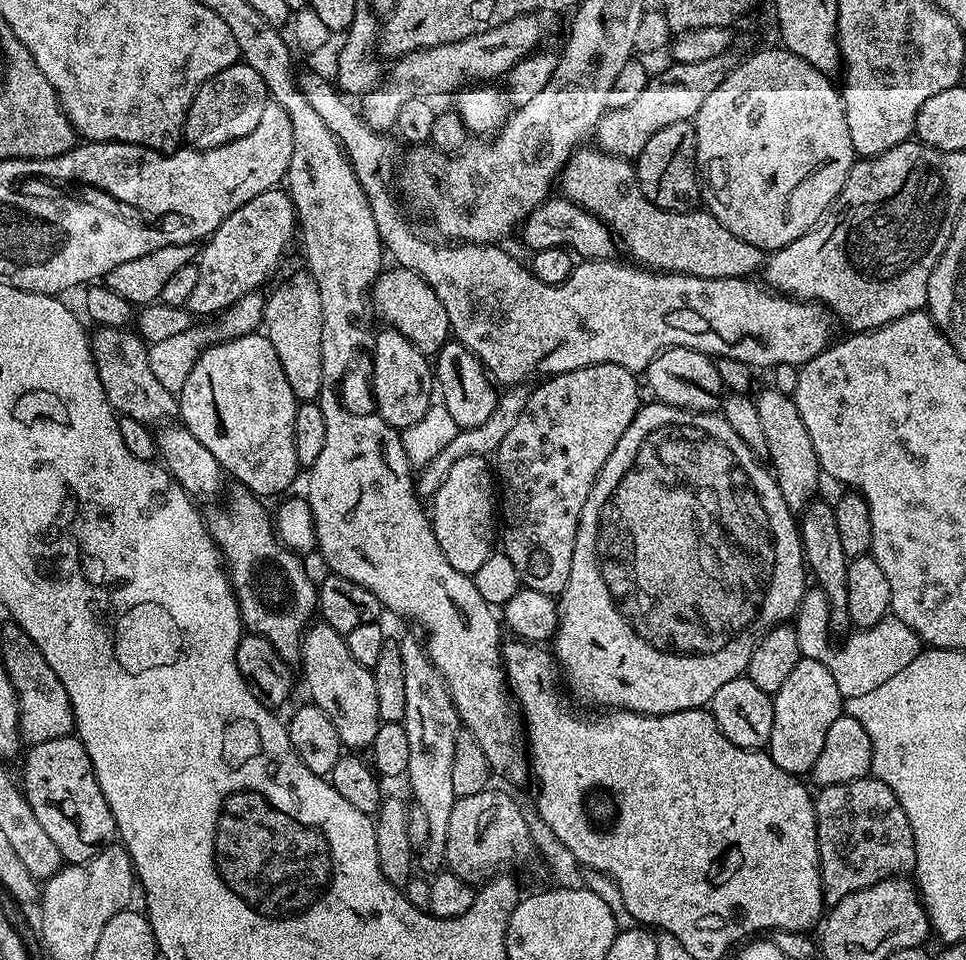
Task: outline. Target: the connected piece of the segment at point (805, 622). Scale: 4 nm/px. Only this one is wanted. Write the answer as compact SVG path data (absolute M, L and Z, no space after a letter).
M809 587L796 611L795 637L798 638L800 655L805 660L822 662L834 676L839 694L843 699L857 697L882 686L886 679L898 674L903 667L914 662L923 651L924 644L914 630L900 619L887 616L870 628L859 629L848 637L842 646L834 646L832 627L829 622L829 600L821 588Z

